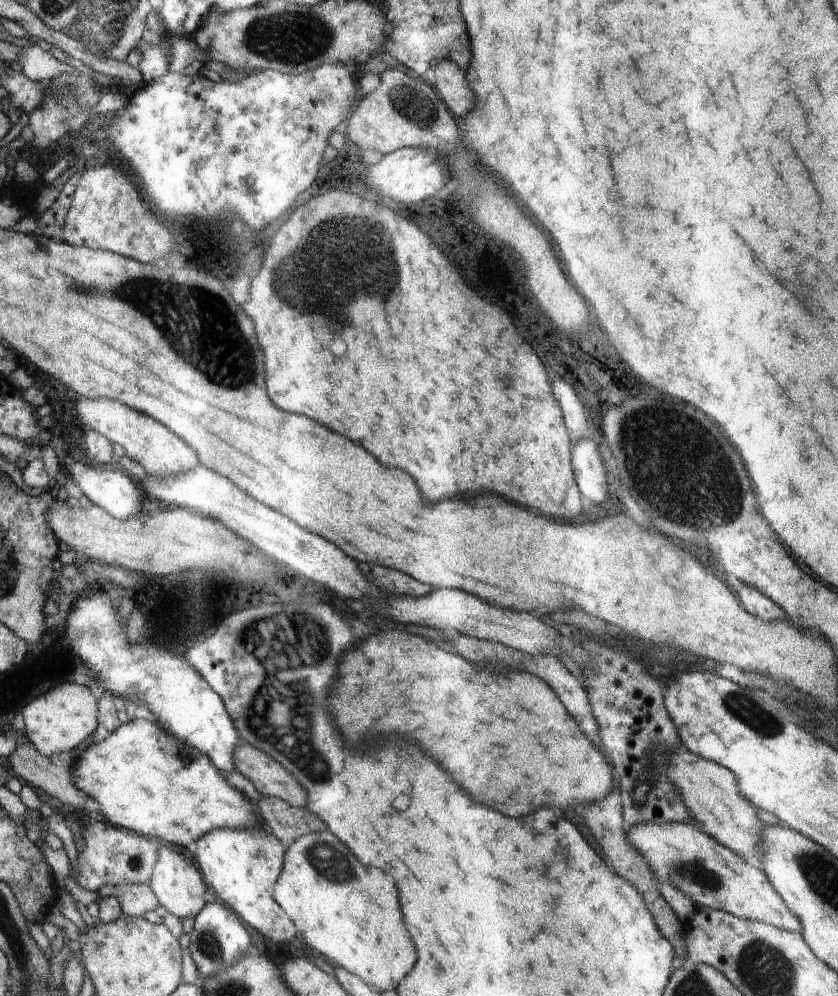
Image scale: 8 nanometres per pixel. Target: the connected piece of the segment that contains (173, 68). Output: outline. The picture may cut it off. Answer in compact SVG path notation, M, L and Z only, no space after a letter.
M168 35L170 50L169 72L183 76L201 75L202 66L210 60L206 52L198 48L198 44L186 35Z

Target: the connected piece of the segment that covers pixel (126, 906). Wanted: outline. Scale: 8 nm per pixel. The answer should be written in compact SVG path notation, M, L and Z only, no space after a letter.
M124 884L118 887L106 885L98 890L98 895L99 898L116 898L120 902L122 915L132 918L142 918L147 912L154 911L159 906L149 885Z

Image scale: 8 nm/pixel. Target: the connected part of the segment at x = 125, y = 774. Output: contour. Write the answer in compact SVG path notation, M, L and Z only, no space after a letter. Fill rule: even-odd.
M132 720L122 723L118 730L98 744L50 757L38 753L17 731L12 730L8 737L13 741L8 760L18 778L42 797L57 798L65 810L84 810L86 801L93 798L110 824L176 846L186 846L216 828L263 825L252 810L251 801L230 787L204 752L198 754L196 748L184 746L180 762L180 742L152 722Z

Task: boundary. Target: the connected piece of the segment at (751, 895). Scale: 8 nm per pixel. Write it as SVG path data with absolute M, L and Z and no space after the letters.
M694 822L638 823L630 829L624 828L624 832L628 844L643 856L660 885L668 882L681 890L695 902L697 908L718 909L739 919L802 932L798 917L790 912L760 866L734 854Z

